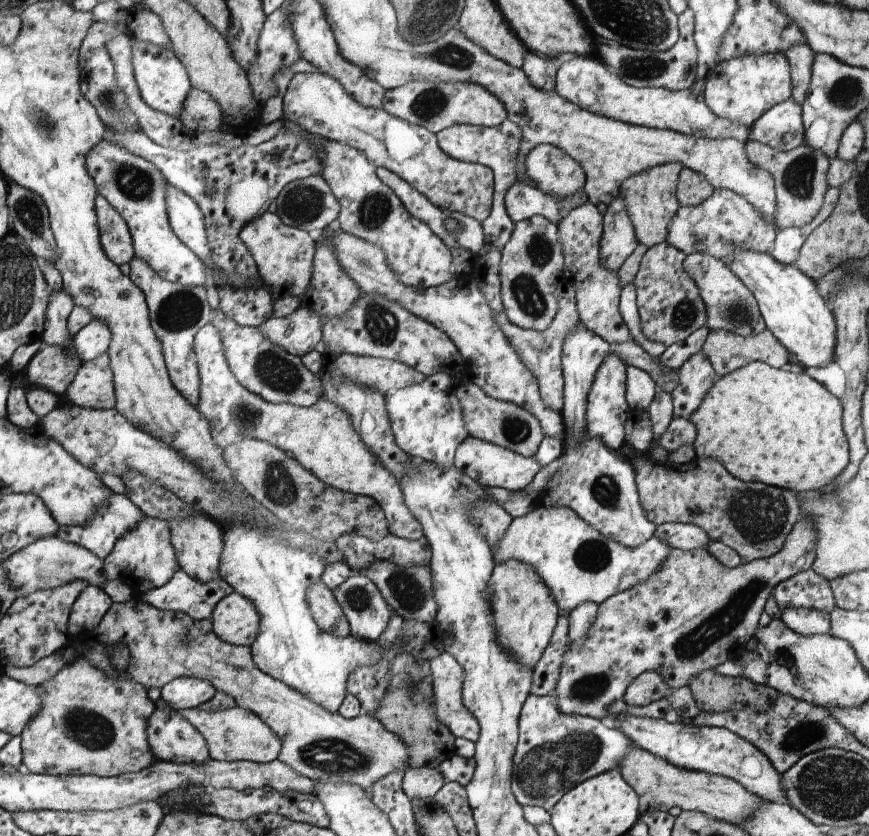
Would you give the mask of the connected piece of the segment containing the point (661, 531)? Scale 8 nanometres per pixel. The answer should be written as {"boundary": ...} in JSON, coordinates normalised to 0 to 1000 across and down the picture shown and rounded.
{"boundary":[[[764,626],[757,632],[756,639],[773,657],[799,658],[814,656],[818,641],[803,628],[794,626]]]}

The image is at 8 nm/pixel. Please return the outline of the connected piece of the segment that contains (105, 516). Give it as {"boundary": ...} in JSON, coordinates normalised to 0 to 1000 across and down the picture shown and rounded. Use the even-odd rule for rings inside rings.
{"boundary":[[[128,591],[115,608],[112,608],[112,615],[99,628],[96,629],[68,629],[63,641],[79,650],[96,652],[104,660],[109,661],[115,670],[129,660],[136,645],[142,642],[147,635],[155,633],[165,622],[167,615],[147,594],[143,592]]]}

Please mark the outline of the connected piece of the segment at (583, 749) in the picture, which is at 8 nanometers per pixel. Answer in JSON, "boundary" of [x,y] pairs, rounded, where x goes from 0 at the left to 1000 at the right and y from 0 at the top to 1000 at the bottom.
{"boundary":[[[638,828],[610,830],[597,856],[597,888],[593,895],[588,941],[603,965],[621,965],[633,971],[651,946],[664,938],[709,920],[732,891],[712,872],[697,870],[690,860],[654,854],[644,849]]]}

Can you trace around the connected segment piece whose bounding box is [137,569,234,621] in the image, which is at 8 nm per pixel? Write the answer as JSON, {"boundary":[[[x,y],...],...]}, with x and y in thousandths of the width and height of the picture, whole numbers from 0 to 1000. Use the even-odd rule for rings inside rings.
{"boundary":[[[205,681],[193,699],[183,705],[159,705],[159,713],[183,728],[209,731],[227,743],[242,740],[246,726],[269,706],[254,691],[234,697]]]}

